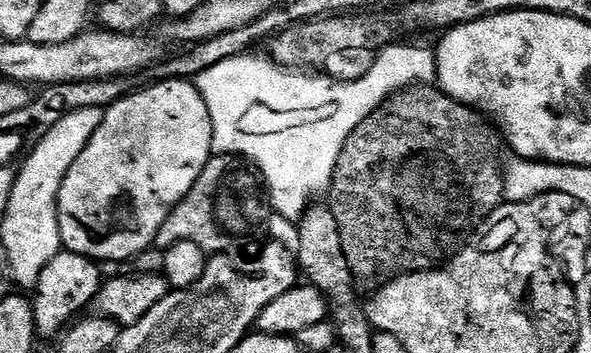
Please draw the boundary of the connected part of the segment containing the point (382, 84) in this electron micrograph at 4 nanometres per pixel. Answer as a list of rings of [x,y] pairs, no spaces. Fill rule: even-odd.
[[[398,44],[383,49],[368,73],[357,80],[333,80],[327,74],[289,70],[257,54],[235,56],[210,66],[194,83],[210,110],[213,153],[235,154],[255,165],[266,185],[271,211],[284,220],[299,221],[315,196],[331,189],[338,154],[358,122],[403,88],[435,81],[435,51]]]

